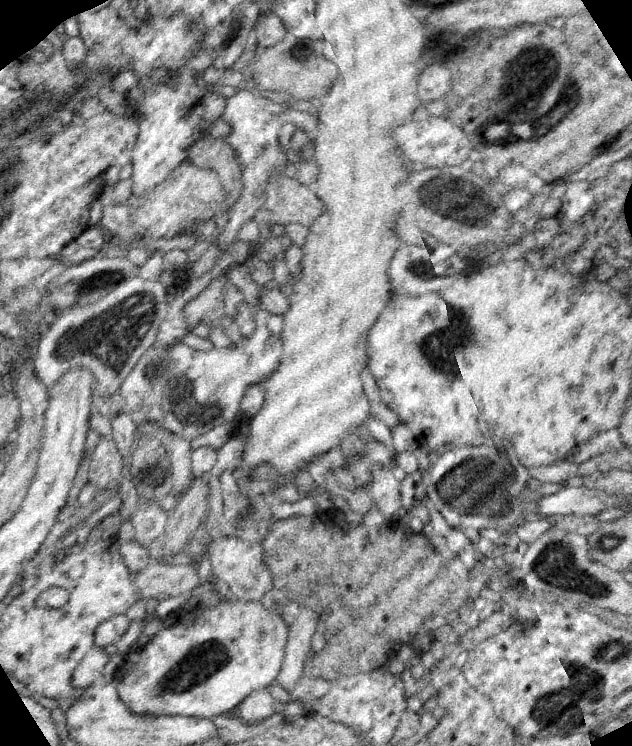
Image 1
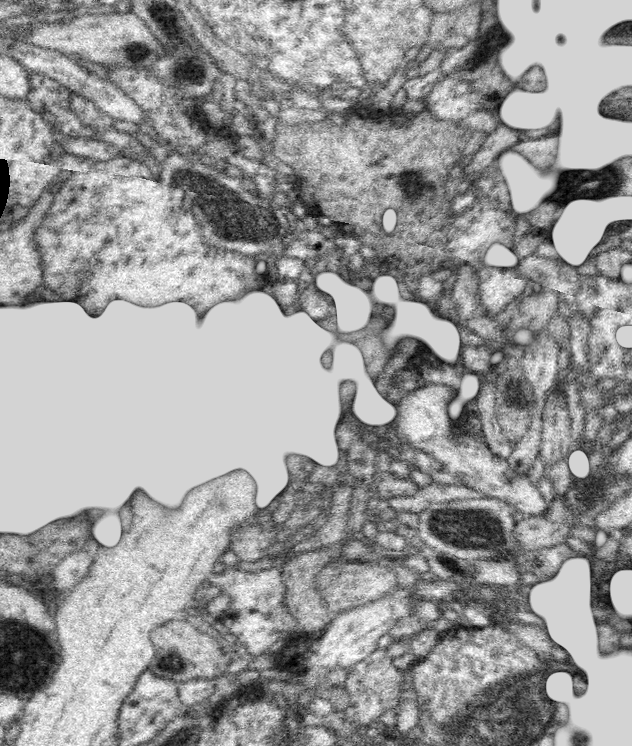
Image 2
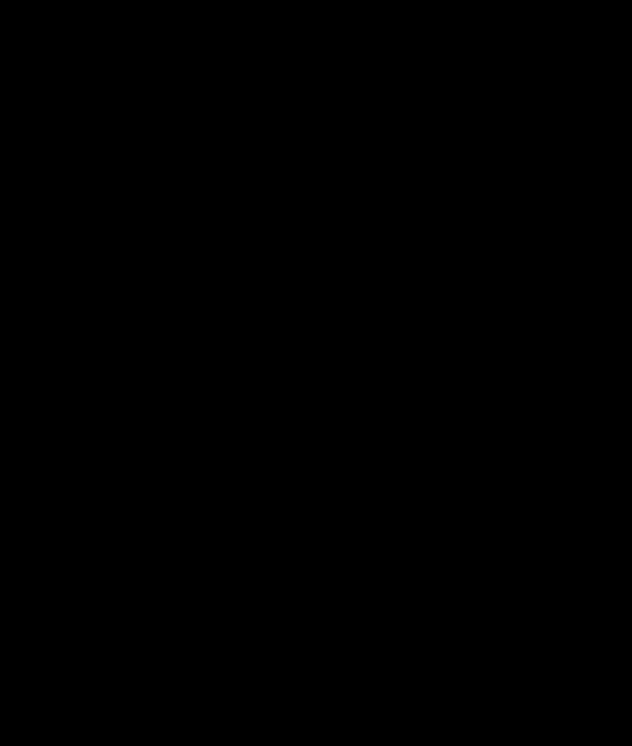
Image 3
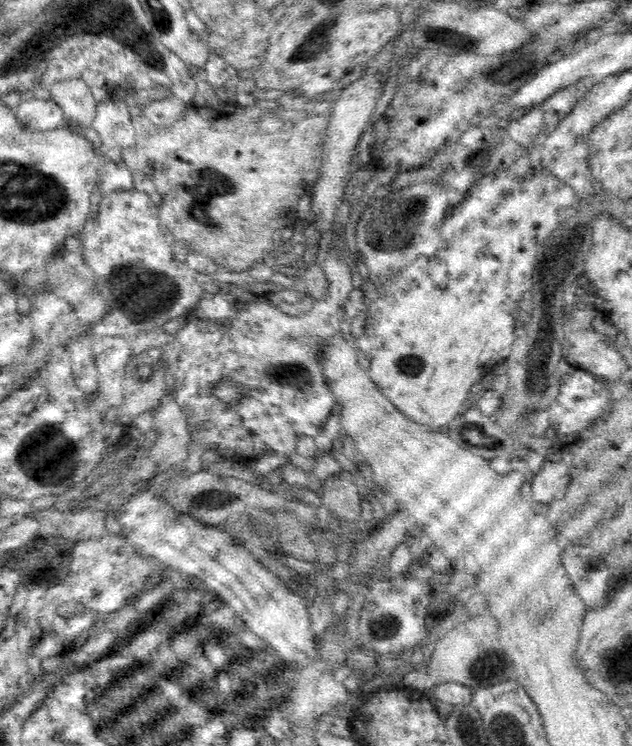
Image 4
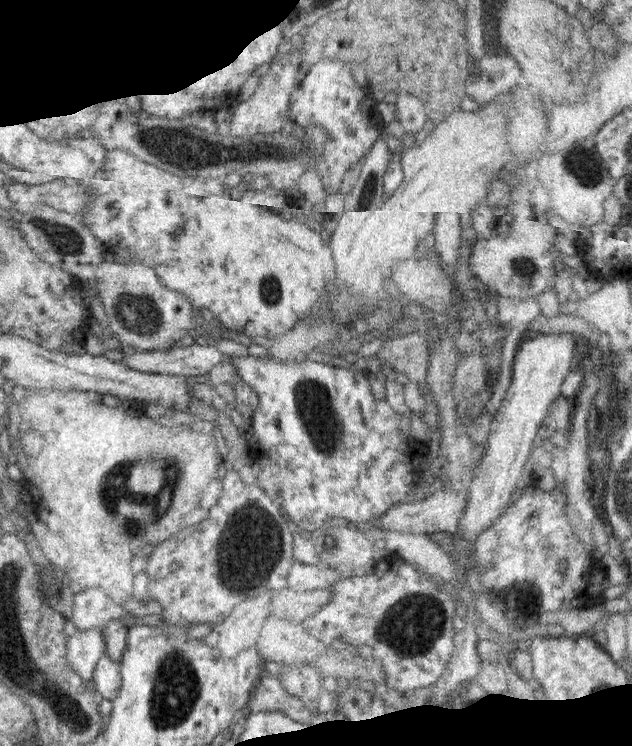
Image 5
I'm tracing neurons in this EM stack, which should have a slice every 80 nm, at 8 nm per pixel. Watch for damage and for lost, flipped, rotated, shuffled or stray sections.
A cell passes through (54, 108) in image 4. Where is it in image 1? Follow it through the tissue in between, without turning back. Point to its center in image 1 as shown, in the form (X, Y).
(95, 720)

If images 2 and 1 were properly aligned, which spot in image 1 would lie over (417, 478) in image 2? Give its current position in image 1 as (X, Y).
(191, 326)

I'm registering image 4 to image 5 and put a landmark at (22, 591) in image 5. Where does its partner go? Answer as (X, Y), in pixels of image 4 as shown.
(133, 56)

